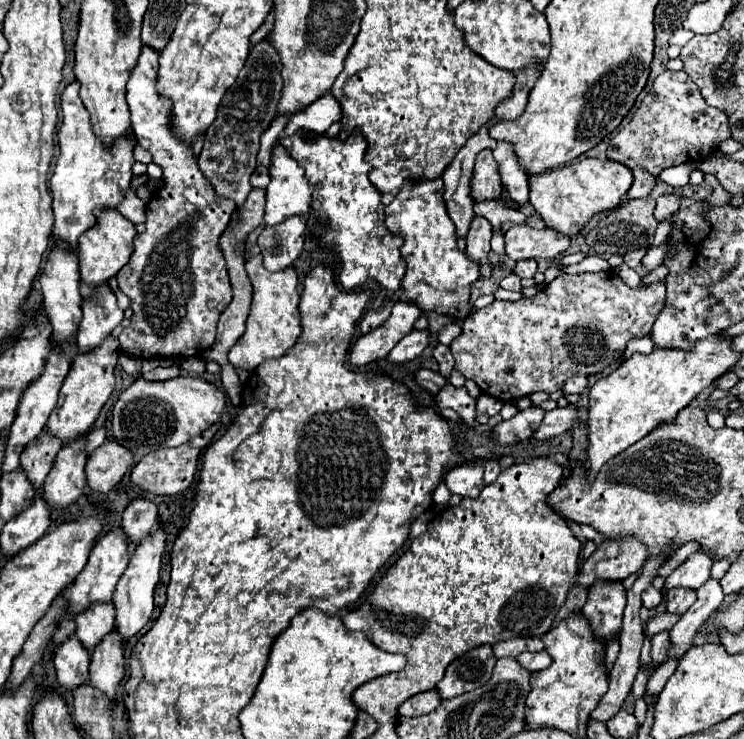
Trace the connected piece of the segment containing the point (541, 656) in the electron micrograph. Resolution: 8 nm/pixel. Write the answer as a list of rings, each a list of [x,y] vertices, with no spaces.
[[[539,651],[539,653],[521,653],[521,657],[517,657],[519,665],[527,671],[541,671],[545,667],[551,665],[551,655],[547,651]]]

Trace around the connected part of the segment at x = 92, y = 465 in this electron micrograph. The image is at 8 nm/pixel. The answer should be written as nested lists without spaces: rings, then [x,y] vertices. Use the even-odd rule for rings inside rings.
[[[105,441],[87,461],[87,485],[93,491],[111,491],[133,467],[133,455],[117,441]]]

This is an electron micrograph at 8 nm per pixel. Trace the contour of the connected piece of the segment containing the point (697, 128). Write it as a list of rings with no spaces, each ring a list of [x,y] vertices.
[[[665,71],[655,79],[633,119],[611,137],[607,159],[623,163],[629,169],[647,169],[657,177],[667,167],[699,161],[711,155],[711,149],[727,137],[727,113],[705,105],[697,85],[685,71]]]

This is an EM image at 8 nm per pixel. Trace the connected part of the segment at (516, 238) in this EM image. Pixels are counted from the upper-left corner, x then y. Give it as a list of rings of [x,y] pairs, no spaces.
[[[513,225],[505,233],[505,255],[513,261],[521,259],[553,259],[569,249],[569,239],[551,229],[531,229]]]

